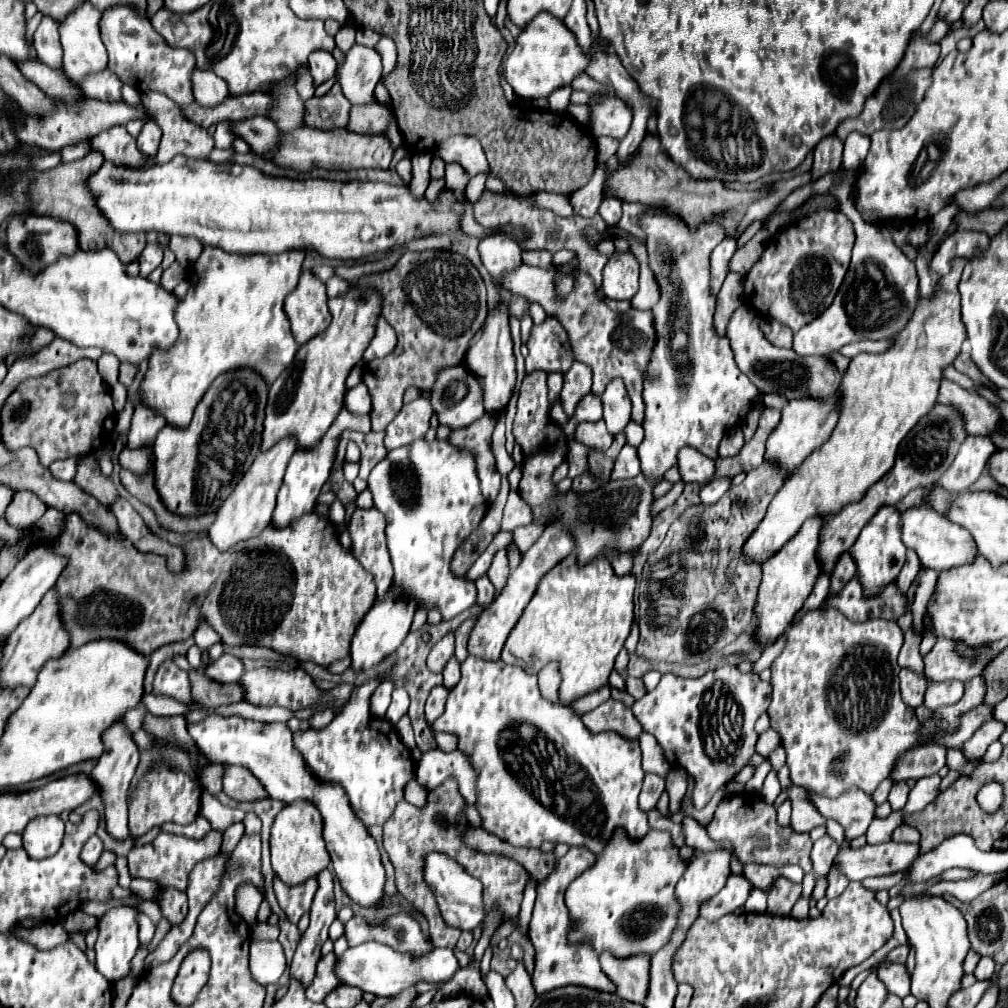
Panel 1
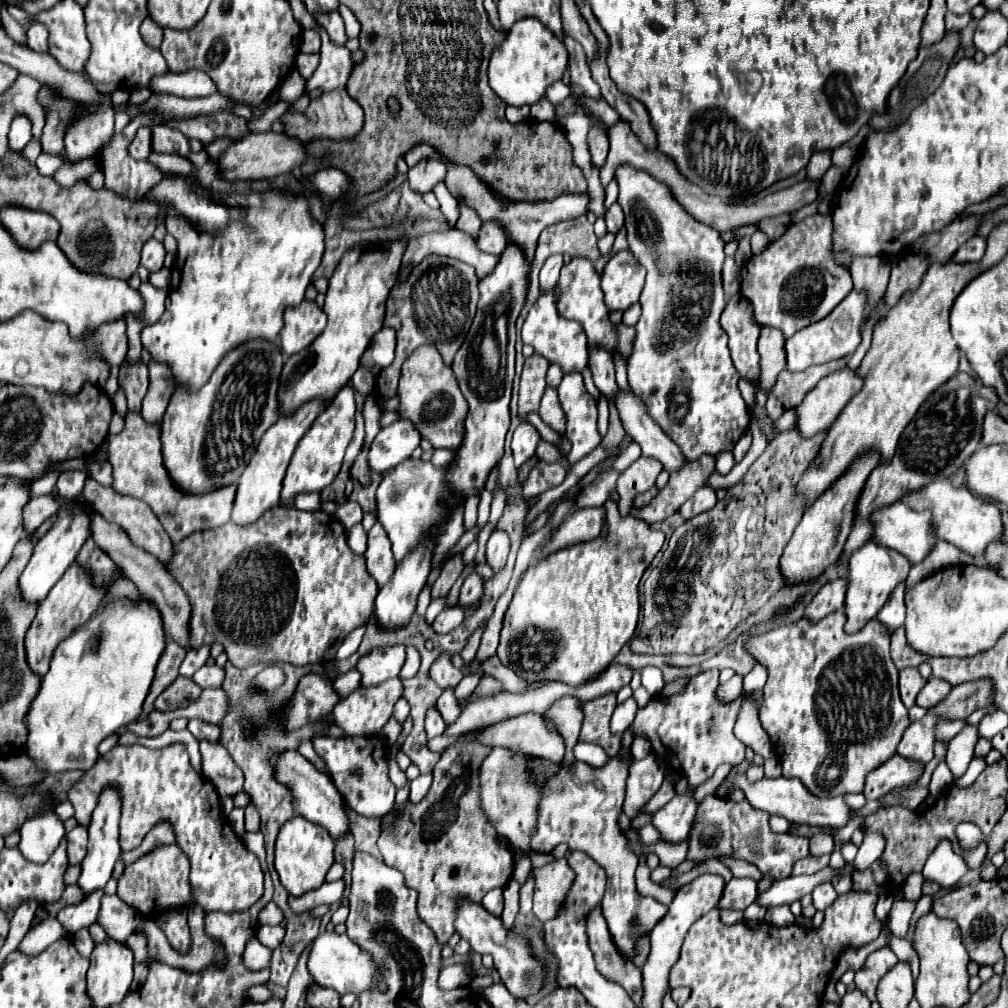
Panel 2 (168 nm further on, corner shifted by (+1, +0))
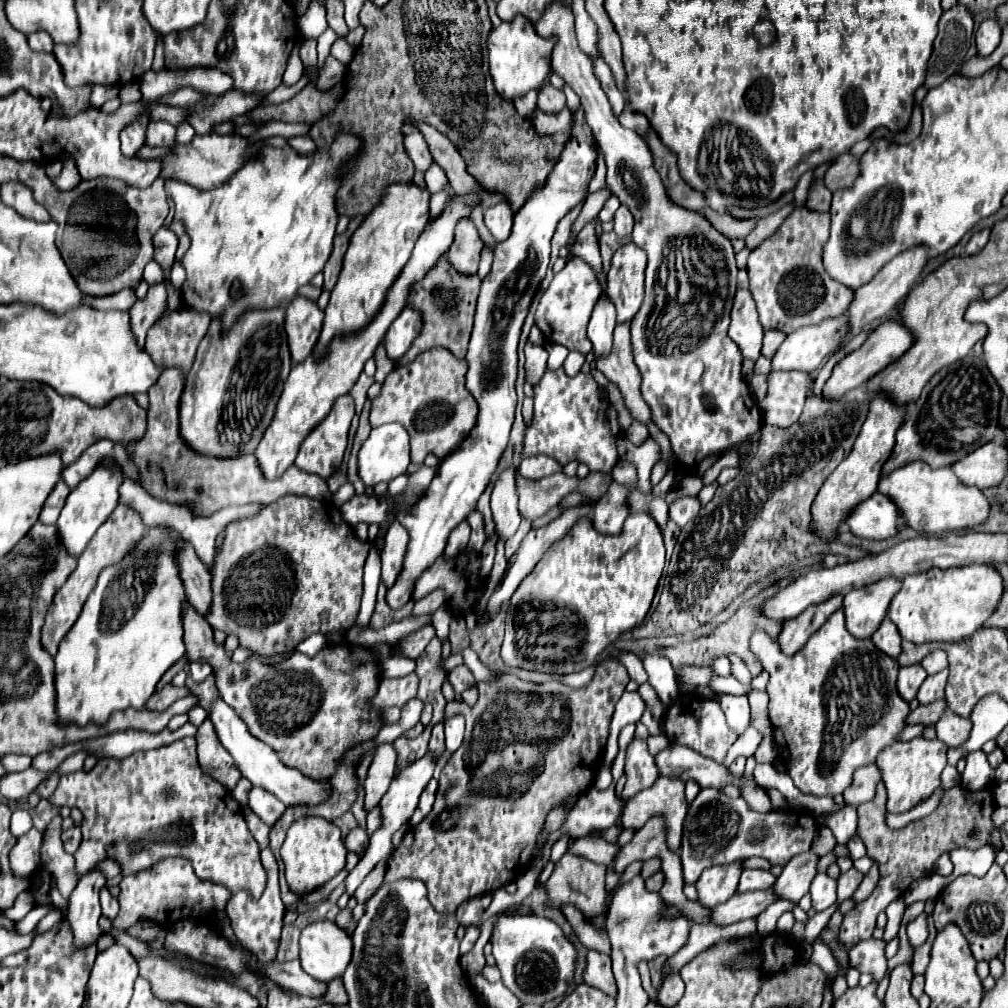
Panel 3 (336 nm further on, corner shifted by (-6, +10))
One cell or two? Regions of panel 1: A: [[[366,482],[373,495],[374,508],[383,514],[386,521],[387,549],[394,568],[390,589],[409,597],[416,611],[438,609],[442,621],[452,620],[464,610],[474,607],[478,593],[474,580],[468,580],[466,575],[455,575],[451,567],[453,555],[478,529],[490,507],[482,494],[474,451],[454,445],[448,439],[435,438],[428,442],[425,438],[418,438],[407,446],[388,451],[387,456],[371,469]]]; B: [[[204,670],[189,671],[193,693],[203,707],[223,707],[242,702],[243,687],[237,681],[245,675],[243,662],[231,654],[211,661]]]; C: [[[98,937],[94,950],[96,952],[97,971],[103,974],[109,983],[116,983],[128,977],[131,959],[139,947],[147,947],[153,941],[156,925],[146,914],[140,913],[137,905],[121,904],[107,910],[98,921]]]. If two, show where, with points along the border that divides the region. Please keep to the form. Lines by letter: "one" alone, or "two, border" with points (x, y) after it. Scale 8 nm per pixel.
A: one
B: two, border (203, 671), (216, 681), (236, 682)
C: two, border (140, 913), (137, 917), (137, 938), (140, 946)

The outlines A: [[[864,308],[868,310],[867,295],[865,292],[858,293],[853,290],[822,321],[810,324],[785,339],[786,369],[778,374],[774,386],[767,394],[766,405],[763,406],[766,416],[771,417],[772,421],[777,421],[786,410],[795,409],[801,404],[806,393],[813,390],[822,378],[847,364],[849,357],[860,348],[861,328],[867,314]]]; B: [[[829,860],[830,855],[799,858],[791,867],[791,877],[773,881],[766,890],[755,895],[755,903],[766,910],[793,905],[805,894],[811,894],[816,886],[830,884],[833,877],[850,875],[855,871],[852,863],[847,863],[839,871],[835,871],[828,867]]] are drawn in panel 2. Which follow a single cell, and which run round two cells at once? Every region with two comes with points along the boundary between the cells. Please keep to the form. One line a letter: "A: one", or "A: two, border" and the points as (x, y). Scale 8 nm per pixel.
A: two, border (847, 359), (842, 357), (817, 363), (802, 371), (785, 370)
B: two, border (827, 867), (810, 876), (791, 877)

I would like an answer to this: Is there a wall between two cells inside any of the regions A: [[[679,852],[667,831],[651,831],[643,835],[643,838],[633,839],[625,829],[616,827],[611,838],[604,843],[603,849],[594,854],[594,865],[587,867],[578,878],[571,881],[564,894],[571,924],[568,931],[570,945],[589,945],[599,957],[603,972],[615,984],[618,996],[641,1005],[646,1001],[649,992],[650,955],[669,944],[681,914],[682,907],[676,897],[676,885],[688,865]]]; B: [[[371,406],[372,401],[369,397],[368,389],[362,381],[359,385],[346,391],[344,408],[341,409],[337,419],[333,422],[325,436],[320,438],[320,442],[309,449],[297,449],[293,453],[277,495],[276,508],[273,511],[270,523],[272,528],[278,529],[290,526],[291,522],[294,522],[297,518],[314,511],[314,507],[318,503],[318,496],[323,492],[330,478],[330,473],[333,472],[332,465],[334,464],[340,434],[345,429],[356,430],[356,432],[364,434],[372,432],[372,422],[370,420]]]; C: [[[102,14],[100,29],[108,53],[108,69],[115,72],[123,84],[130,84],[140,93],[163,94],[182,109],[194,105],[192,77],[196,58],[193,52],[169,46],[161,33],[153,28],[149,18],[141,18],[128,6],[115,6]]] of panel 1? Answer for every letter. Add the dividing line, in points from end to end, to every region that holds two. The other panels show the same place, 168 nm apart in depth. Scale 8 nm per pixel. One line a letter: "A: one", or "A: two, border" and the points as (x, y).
A: two, border (649, 955), (641, 953), (618, 958), (608, 952), (604, 952), (599, 957)
B: two, border (344, 408), (355, 414), (369, 414)
C: one

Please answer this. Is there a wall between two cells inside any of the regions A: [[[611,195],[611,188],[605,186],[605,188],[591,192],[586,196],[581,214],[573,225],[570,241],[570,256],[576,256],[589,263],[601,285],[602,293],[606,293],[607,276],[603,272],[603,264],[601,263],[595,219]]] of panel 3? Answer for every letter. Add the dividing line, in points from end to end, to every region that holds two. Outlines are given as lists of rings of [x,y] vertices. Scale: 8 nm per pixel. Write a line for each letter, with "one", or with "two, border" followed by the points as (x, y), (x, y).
A: two, border (594, 221), (590, 220), (576, 234), (571, 245)

